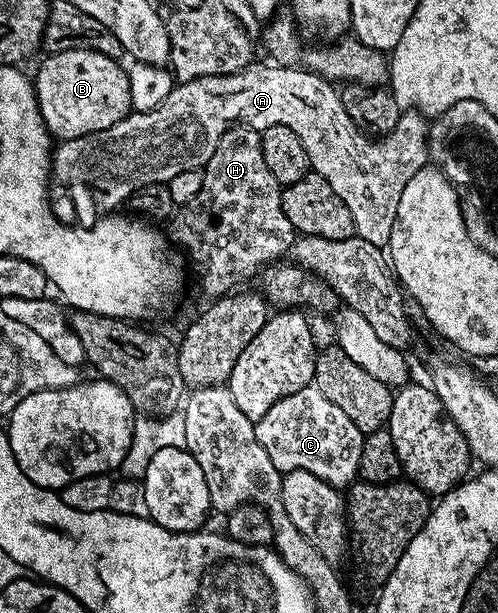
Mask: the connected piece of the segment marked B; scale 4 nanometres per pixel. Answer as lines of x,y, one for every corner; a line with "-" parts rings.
70,49
49,54
48,59
40,63
34,74
34,86
38,109
42,113
44,128
57,140
77,139
83,135
93,135
102,129
110,129
110,125
118,125
132,111
130,101
130,81
128,72
115,59
106,57
106,53
98,53
90,49

